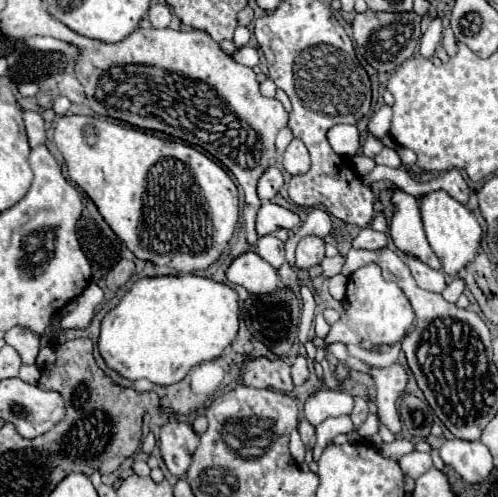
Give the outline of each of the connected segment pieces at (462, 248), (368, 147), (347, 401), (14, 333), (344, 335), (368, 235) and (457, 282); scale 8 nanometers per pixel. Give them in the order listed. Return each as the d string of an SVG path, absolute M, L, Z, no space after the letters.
M432 191L424 195L420 199L420 215L432 251L440 257L446 275L454 277L462 267L466 267L476 257L482 239L482 227L478 225L476 217L446 191Z
M368 135L368 139L366 139L364 145L362 145L362 153L364 153L366 157L376 157L382 149L384 149L384 143L378 141L374 135Z
M318 391L308 397L304 405L304 417L310 421L312 427L318 427L328 417L350 415L354 409L354 399L348 393L338 391Z
M12 327L4 335L4 341L20 353L24 365L32 365L36 361L36 355L40 351L40 339L42 337L38 333L30 331L26 327Z
M376 263L364 265L348 277L346 299L344 301L348 303L348 309L331 326L330 332L324 339L327 346L338 342L349 344L349 337L352 337L352 333L362 337L362 347L380 345L380 343L390 343L392 345L408 333L408 329L414 321L414 311L412 311L412 305L410 305L408 297L404 295L404 291L394 281L386 281L382 277L380 267Z
M364 227L364 229L360 231L360 235L352 241L352 247L354 247L354 249L376 251L376 249L386 247L386 243L388 243L386 233L378 233L378 231L374 231L372 227Z
M454 277L450 283L448 283L448 287L444 289L442 292L442 296L444 299L448 299L448 301L456 301L465 290L465 283L460 279L460 277Z

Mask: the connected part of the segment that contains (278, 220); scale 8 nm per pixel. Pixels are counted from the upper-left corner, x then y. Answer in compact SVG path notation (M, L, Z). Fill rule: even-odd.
M264 203L258 211L258 217L256 217L256 231L262 237L268 233L274 233L280 227L294 229L298 223L300 223L300 219L296 213L284 209L276 203Z

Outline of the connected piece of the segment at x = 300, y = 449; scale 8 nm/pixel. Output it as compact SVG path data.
M296 429L290 433L290 453L292 453L292 457L296 459L298 465L304 461L304 453L306 453L306 449L304 449L304 445L302 445L300 435L298 435Z

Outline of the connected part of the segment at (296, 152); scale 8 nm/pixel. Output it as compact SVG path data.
M292 139L284 151L282 165L290 175L304 175L310 169L310 153L300 139Z

